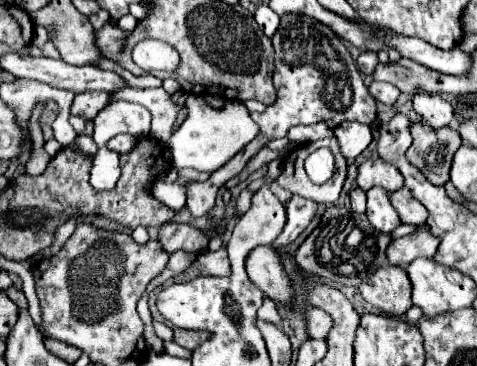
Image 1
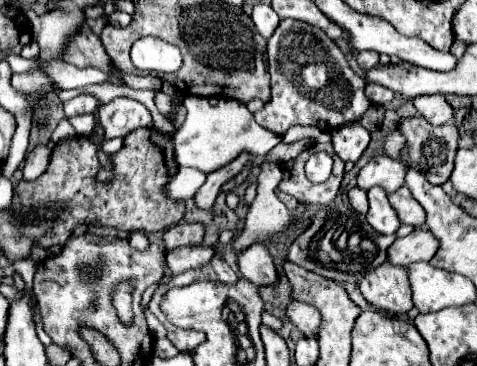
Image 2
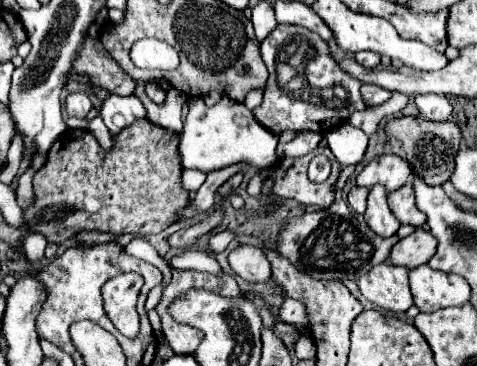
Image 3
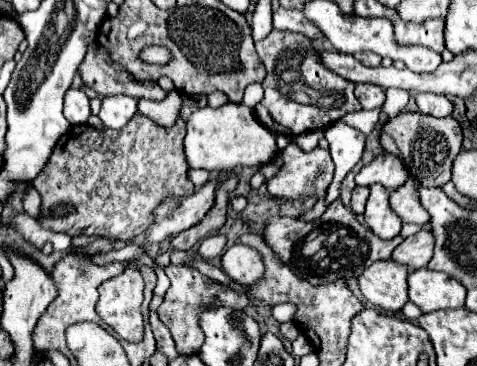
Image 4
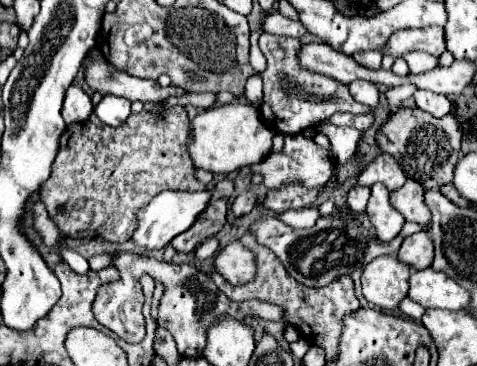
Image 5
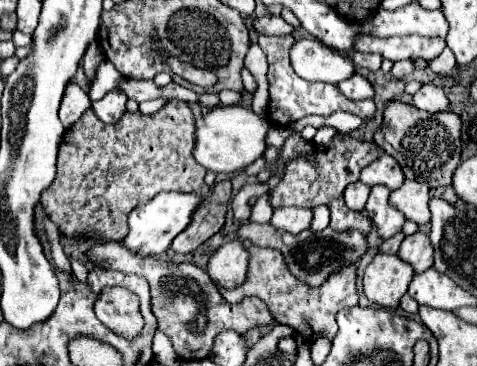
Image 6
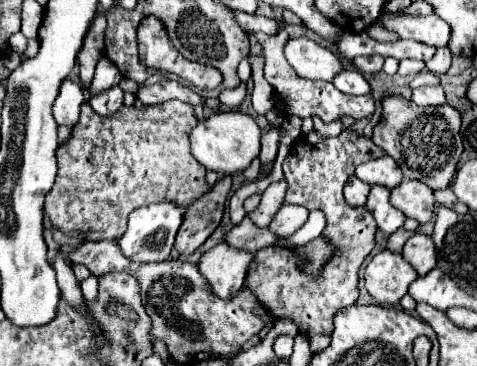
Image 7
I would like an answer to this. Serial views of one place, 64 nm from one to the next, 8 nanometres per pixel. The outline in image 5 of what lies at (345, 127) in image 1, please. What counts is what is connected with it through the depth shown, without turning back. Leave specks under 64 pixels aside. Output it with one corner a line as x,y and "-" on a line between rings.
322,124
322,126
318,126
318,130
328,136
330,156
332,156
336,166
342,166
342,164
346,164
348,160
352,160
356,156
360,140
362,140
360,130
334,126
334,124

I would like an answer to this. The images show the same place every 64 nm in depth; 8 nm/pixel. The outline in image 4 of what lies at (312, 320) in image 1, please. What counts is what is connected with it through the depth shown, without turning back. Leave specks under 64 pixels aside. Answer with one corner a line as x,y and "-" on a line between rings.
286,302
286,304
278,304
278,306
272,306
272,316
278,320
278,322
294,322
294,316
296,316
296,306

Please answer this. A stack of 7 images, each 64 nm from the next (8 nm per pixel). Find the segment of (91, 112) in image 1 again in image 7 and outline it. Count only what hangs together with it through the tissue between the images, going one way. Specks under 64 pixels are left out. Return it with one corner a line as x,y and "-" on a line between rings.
64,80
64,88
60,88
60,96
56,98
56,104
54,104
56,122
72,128
78,122
82,104
84,104
82,86
74,84
72,80

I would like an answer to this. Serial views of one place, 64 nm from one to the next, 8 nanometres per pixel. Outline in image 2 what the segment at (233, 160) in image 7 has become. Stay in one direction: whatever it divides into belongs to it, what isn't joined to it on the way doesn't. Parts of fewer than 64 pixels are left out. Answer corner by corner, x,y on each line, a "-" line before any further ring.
186,96
184,106
188,110
184,124
174,132
174,156
178,166
190,166
202,170
206,174
230,164
238,154
250,152
254,156
264,156
276,144
282,142
280,136
264,130
246,108
246,104
238,100
220,98
218,104
210,104
204,96

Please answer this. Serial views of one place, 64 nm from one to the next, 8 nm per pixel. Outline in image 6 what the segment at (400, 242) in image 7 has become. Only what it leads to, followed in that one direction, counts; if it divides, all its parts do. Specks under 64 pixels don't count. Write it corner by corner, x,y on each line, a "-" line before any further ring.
398,232
396,236
392,236
392,240
384,240
378,248
378,252
384,252
384,254
396,254
400,250
400,242
404,240
404,234

